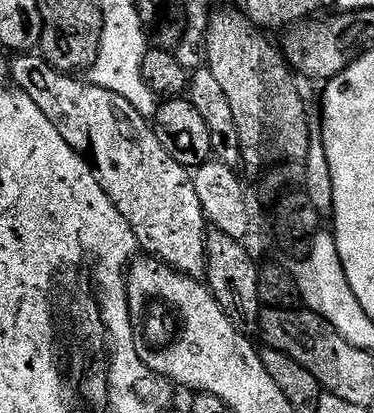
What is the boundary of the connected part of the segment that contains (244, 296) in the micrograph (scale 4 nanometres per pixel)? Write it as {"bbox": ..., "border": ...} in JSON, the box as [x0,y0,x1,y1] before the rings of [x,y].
{"bbox":[204,231,260,334],"border":[[[211,231],[206,237],[206,274],[204,283],[214,296],[214,301],[224,310],[240,331],[247,334],[258,332],[260,301],[258,299],[259,265],[254,265],[247,245],[223,232]]]}

